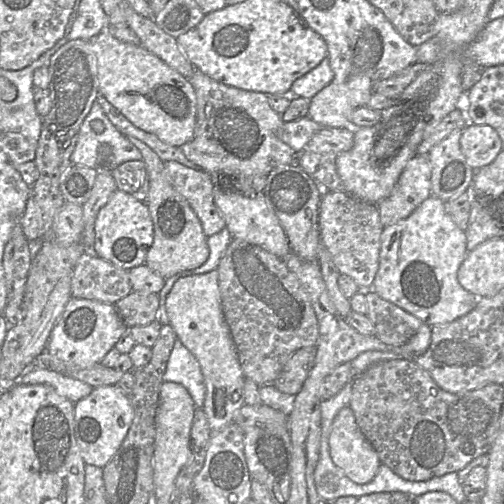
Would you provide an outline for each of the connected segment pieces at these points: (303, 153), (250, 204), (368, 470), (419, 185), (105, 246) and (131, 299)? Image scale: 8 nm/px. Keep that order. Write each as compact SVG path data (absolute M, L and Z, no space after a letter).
M305 116L295 121L284 122L278 137L295 152L295 163L299 165L324 191L344 191L337 173L336 158L354 144L354 133L347 128L328 127Z
M214 186L213 194L214 202L233 239L242 239L260 246L281 259L291 251L285 230L268 205L263 192L254 197L247 197L236 190Z
M349 406L341 408L333 420L329 452L333 463L357 484L371 481L381 464L376 451L360 431Z
M416 154L406 164L390 195L377 204L382 224L386 227L408 217L431 195L428 157Z
M118 189L99 210L94 231L97 257L124 270L130 270L145 263L154 238L153 222L146 203Z
M132 291L114 306L129 329L135 326L147 326L156 320L159 297L154 293Z

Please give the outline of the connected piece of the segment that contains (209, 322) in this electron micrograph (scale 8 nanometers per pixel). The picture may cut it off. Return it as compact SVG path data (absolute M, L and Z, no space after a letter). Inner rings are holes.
M217 269L178 279L166 296L165 307L177 338L199 362L206 388L202 408L209 428L218 432L233 422L235 412L244 405L245 377L222 310Z

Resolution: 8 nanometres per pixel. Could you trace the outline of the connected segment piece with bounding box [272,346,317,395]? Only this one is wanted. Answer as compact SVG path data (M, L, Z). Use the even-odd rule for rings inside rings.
M307 346L294 352L272 384L285 394L298 393L314 364L316 351L316 346Z

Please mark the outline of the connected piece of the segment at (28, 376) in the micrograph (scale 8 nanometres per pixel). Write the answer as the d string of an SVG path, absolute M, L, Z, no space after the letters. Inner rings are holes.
M37 369L24 374L20 383L25 385L49 385L60 395L74 404L87 397L93 390L93 387L80 380L65 376L49 369Z

